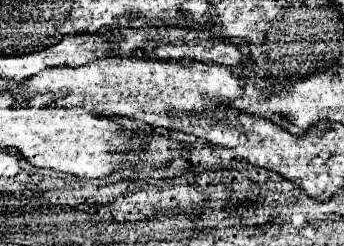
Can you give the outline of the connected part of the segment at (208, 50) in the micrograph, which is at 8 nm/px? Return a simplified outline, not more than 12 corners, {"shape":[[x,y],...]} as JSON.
{"shape":[[195,40],[191,46],[165,46],[151,58],[199,60],[237,66],[235,44]]}

